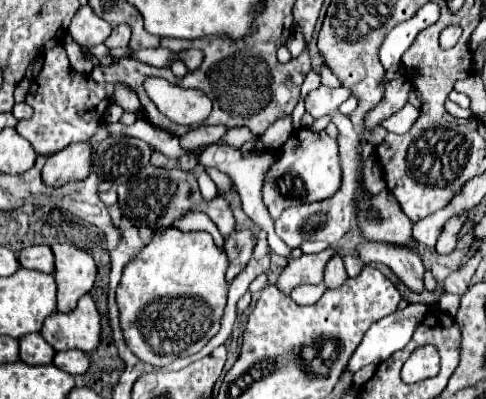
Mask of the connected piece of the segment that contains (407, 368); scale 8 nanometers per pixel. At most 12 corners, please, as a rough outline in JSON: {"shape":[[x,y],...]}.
{"shape":[[434,346],[416,348],[402,368],[404,382],[436,374]]}

